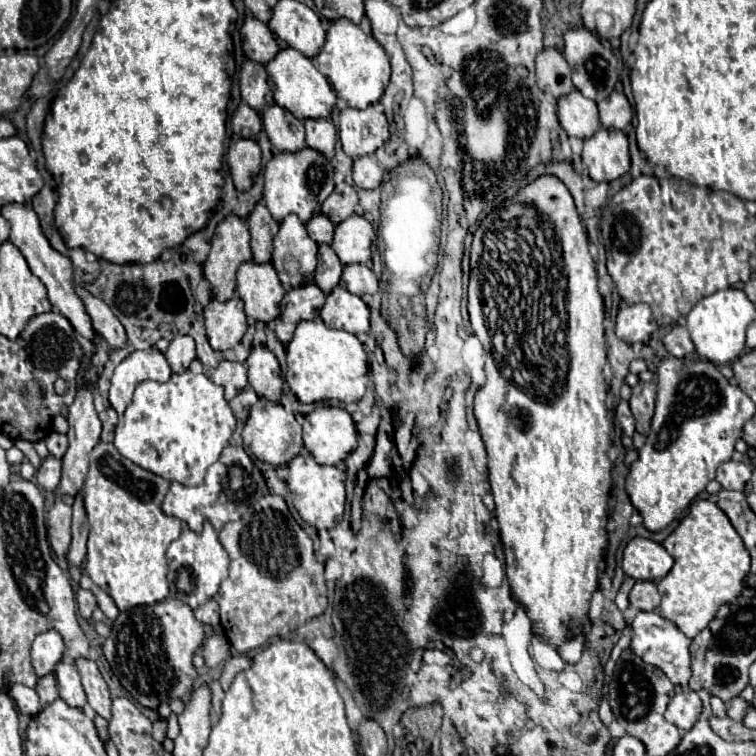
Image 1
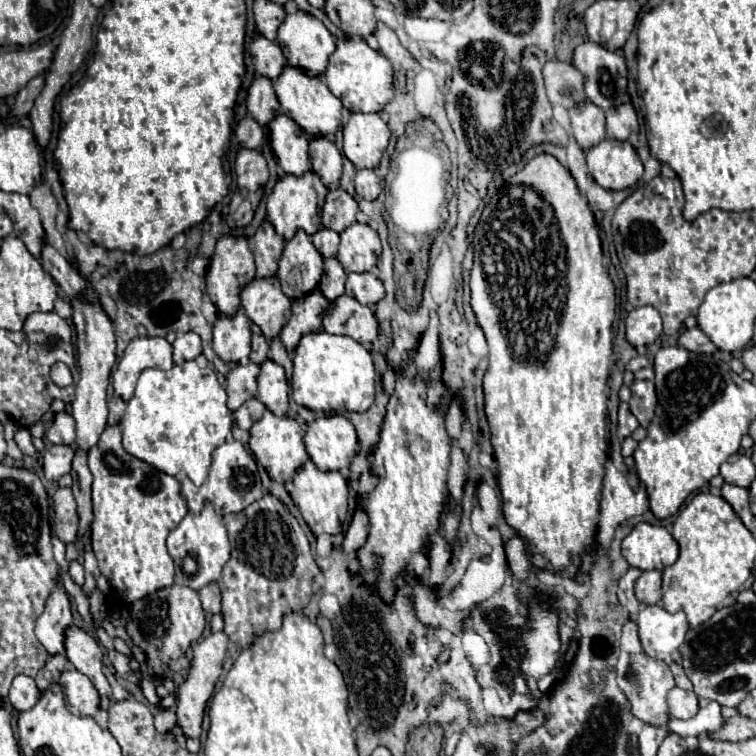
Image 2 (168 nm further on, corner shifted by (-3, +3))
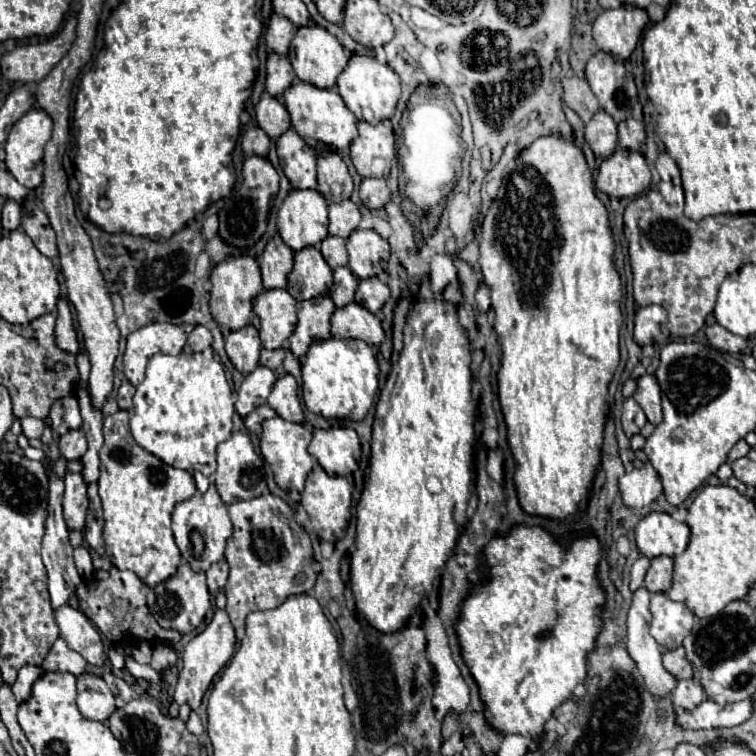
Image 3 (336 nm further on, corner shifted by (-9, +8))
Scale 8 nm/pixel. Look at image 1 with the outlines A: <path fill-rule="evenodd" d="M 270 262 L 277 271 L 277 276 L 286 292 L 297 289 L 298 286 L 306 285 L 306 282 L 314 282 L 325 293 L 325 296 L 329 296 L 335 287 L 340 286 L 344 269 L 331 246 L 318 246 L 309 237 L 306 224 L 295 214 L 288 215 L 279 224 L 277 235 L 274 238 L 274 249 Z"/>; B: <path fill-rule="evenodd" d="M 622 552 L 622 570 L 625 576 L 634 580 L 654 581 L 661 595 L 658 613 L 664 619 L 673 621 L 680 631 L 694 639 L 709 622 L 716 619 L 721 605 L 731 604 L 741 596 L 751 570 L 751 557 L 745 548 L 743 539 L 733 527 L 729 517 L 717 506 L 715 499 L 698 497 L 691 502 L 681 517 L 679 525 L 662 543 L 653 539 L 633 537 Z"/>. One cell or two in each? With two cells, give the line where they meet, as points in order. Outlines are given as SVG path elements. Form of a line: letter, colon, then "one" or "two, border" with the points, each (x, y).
A: two, border (318, 246), (316, 267), (312, 281)
B: two, border (662, 543), (662, 546), (672, 558), (673, 564), (656, 582)

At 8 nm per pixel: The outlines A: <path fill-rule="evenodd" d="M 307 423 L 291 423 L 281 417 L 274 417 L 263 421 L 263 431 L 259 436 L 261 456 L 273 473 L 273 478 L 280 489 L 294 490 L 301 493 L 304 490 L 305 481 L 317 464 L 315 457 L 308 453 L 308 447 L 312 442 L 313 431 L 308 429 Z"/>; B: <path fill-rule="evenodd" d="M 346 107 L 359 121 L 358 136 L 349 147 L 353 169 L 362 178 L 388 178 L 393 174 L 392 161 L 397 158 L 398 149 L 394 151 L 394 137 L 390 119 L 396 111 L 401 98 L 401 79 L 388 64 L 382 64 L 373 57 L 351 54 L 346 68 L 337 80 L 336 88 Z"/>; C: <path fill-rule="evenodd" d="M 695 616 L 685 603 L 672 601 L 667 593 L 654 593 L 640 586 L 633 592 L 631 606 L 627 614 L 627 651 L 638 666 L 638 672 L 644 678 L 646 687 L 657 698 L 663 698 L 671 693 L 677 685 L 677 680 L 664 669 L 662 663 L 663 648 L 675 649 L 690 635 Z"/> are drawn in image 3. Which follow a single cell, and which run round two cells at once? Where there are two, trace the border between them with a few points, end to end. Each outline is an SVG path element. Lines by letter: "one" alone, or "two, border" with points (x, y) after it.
A: one
B: two, border (389, 120), (384, 119), (376, 124), (371, 124), (365, 120), (359, 122)
C: two, border (651, 594), (648, 603), (651, 615), (648, 630), (649, 634), (662, 648)

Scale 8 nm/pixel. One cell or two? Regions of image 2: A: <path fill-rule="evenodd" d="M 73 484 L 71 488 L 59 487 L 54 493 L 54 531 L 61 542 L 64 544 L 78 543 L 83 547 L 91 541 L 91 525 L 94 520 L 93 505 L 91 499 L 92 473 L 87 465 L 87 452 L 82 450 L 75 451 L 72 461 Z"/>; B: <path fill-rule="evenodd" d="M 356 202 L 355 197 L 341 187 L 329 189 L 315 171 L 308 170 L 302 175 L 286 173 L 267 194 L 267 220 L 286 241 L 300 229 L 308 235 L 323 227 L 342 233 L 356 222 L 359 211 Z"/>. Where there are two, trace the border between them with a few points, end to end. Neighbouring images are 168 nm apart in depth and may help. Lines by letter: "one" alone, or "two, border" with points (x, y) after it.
A: two, border (71, 488), (78, 517), (76, 527), (76, 540), (78, 542)
B: two, border (329, 189), (320, 211), (320, 221), (323, 226)

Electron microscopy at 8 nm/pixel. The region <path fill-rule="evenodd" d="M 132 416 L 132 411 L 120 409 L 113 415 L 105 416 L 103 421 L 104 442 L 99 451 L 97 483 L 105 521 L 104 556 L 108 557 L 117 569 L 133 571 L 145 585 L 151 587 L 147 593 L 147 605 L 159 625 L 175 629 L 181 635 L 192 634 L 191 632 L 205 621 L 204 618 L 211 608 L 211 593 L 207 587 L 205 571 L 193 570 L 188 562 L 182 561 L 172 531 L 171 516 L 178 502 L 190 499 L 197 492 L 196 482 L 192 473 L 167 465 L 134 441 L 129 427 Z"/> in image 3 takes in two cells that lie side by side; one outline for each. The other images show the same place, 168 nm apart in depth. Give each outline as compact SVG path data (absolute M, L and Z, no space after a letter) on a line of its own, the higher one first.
M120 409L113 415L105 416L103 421L104 442L99 451L100 468L97 483L105 521L104 556L108 557L117 569L133 571L145 585L154 587L167 577L172 577L181 565L182 558L175 543L171 516L177 503L190 499L197 492L197 487L192 473L167 465L134 441L129 427L132 416L132 411Z
M182 561L172 577L151 587L147 593L147 605L159 625L175 629L184 635L192 634L205 621L204 618L211 608L210 598L205 571L193 570L188 562Z

